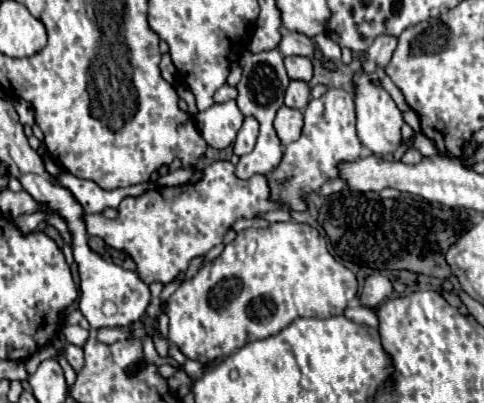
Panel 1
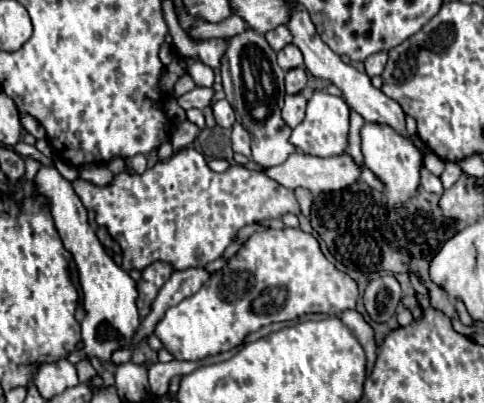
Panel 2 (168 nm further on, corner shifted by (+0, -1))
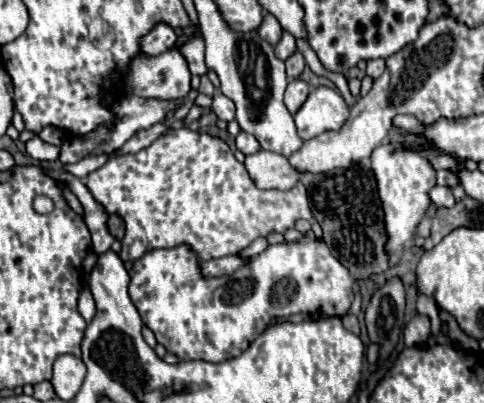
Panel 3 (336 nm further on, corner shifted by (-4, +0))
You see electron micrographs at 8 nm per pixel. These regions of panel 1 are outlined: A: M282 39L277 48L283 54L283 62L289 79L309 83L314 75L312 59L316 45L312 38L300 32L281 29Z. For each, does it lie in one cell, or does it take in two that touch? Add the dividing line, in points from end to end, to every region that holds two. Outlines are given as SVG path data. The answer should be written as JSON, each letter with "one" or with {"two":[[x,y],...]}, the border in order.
{"A":{"two":[[283,57],[302,55],[311,59]]}}

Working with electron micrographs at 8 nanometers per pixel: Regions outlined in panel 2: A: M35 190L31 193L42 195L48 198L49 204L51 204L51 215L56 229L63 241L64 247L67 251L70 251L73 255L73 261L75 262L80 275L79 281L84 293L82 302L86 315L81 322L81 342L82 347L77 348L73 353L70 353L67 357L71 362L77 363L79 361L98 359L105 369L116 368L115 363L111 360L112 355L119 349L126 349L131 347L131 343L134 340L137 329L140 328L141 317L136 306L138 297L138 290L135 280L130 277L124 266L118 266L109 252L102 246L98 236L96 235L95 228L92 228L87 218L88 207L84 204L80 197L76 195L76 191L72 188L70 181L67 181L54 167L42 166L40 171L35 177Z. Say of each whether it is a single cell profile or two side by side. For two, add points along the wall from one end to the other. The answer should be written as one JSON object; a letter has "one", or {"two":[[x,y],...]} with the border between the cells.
{"A":"one"}

